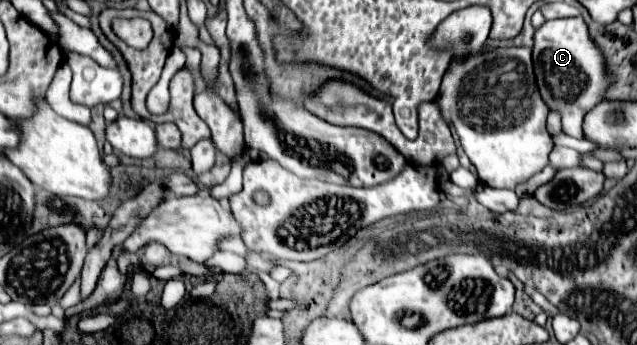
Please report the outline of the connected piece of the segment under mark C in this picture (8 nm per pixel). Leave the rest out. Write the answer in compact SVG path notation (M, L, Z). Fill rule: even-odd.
M583 17L545 21L545 25L535 31L533 63L541 97L551 111L561 113L563 131L581 139L585 113L603 99L603 93L609 87L609 75L605 73L603 65L605 61L599 57L599 49L589 39Z

